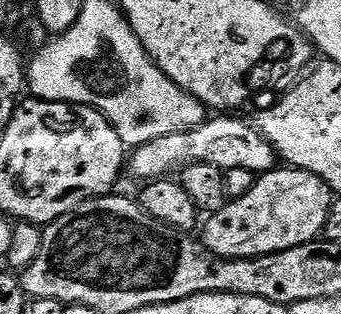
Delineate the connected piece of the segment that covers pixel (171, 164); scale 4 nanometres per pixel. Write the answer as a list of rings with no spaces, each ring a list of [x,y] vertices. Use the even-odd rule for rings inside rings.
[[[213,116],[202,126],[187,132],[175,132],[171,136],[163,136],[151,140],[147,144],[136,147],[127,162],[128,173],[133,173],[140,180],[156,180],[170,177],[173,168],[193,165],[202,162],[213,166],[219,171],[231,168],[247,168],[254,176],[266,174],[278,165],[276,150],[269,141],[261,135],[256,125],[240,122],[237,116]]]

